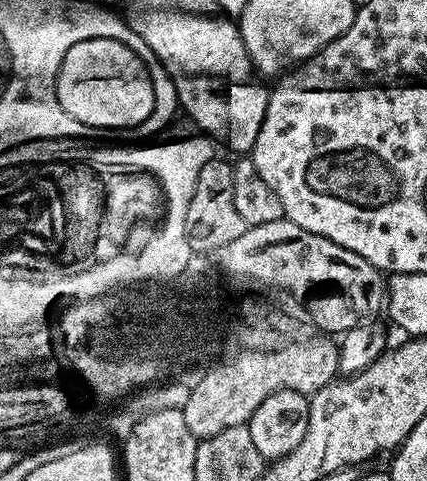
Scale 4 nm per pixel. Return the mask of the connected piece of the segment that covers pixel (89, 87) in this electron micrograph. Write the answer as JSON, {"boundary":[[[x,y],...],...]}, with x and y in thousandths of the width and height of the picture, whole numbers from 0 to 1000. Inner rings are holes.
{"boundary":[[[204,73],[204,81],[183,81],[162,110],[138,123],[115,185],[119,198],[129,198],[129,216],[194,264],[326,264],[342,247],[363,243],[363,222],[372,222],[363,164],[354,164],[354,131],[335,131],[326,98],[307,98],[307,89],[288,89],[288,81],[251,81],[251,73]]]}

